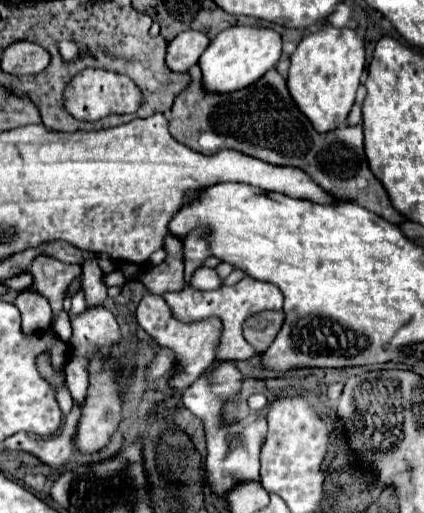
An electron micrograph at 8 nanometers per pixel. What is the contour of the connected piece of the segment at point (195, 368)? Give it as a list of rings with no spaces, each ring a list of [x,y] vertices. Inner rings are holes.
[[[147,294],[141,304],[137,306],[137,322],[139,326],[163,348],[169,348],[175,356],[175,364],[173,364],[173,374],[169,378],[169,386],[175,390],[175,396],[161,402],[155,410],[163,412],[167,408],[175,408],[179,406],[179,396],[183,394],[185,388],[189,388],[199,374],[203,374],[215,360],[215,340],[219,340],[219,320],[203,320],[203,322],[193,322],[193,324],[183,324],[179,320],[175,320],[165,304],[165,300],[161,296],[155,294]]]

